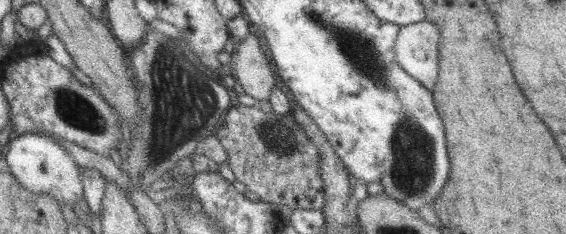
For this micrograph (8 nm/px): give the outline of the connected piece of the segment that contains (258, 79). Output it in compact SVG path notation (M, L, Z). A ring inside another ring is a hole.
M253 30L244 40L236 42L232 53L232 76L244 94L258 101L267 101L275 87L277 73L270 69L270 59L261 39ZM265 50L265 53L264 53Z

